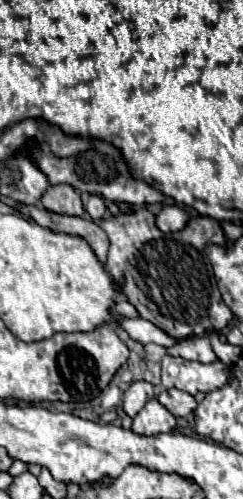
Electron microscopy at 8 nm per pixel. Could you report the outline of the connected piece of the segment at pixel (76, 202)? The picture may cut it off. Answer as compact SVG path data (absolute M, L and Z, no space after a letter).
M58 184L58 186L50 186L44 196L42 196L42 206L50 212L56 214L70 214L70 216L84 216L84 208L82 208L82 200L80 194L68 186L68 184Z

